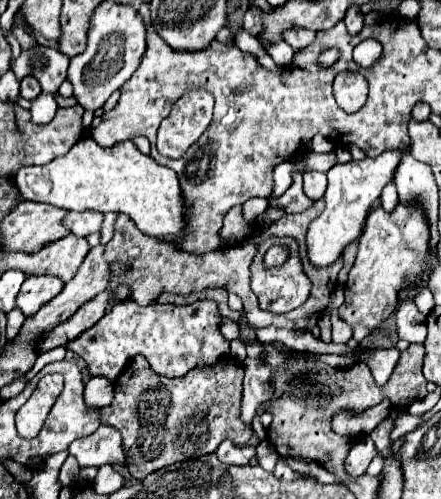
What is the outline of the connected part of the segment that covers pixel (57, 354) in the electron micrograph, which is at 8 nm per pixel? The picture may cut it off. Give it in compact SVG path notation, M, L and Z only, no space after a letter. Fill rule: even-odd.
M64 346L56 347L48 352L42 353L38 356L33 368L27 373L28 381L30 381L38 372L47 364L59 362L64 359L66 348Z

